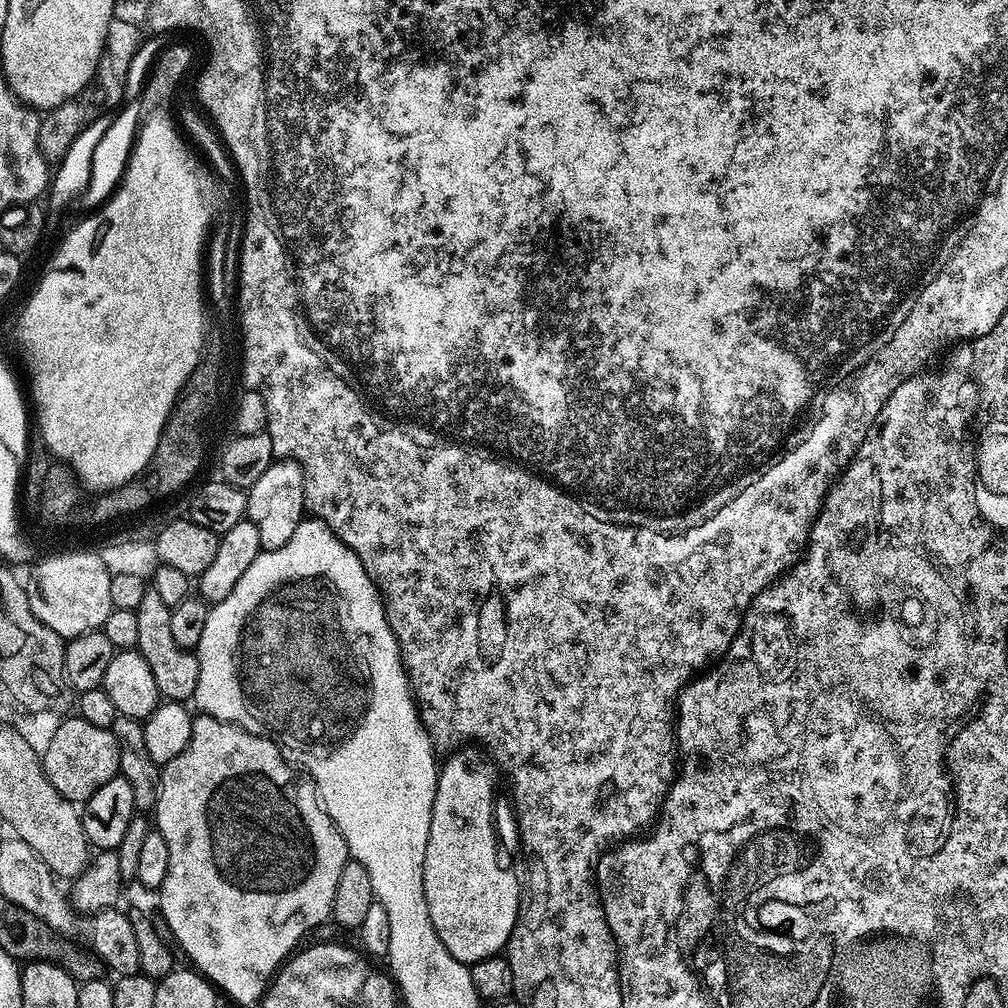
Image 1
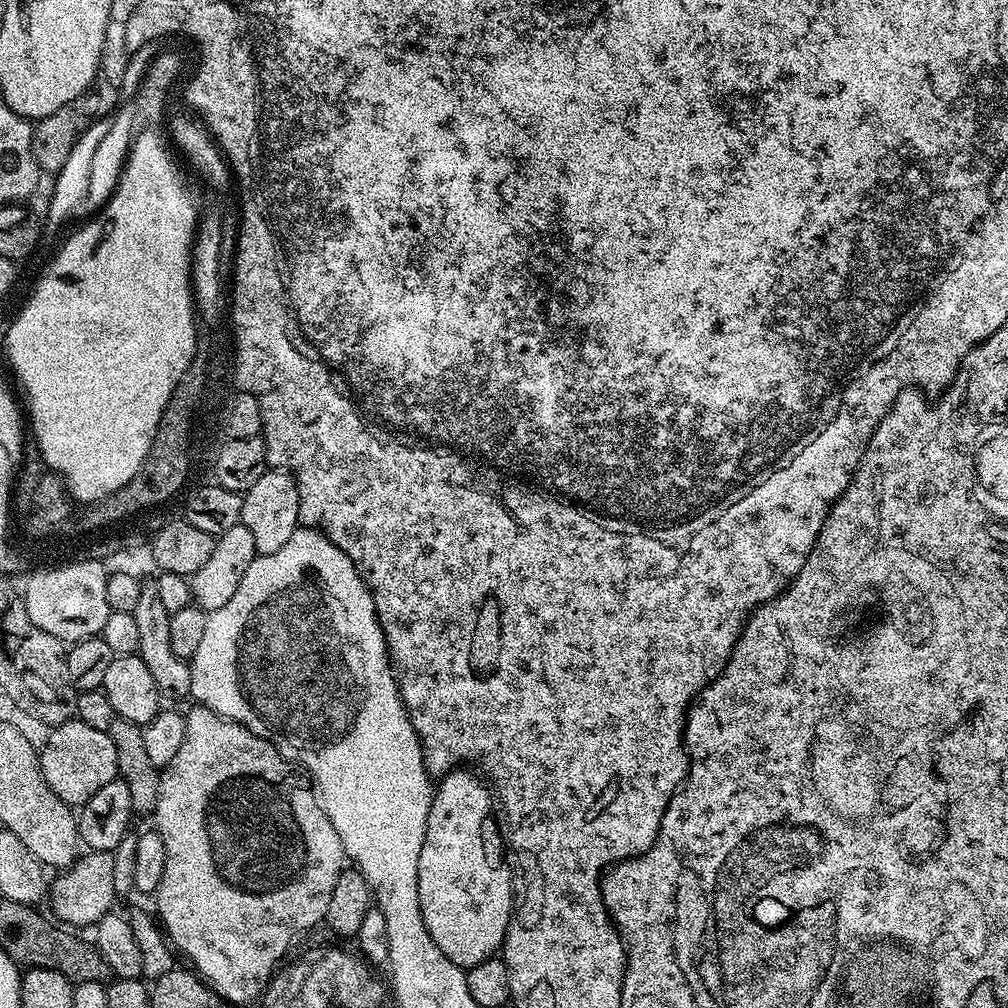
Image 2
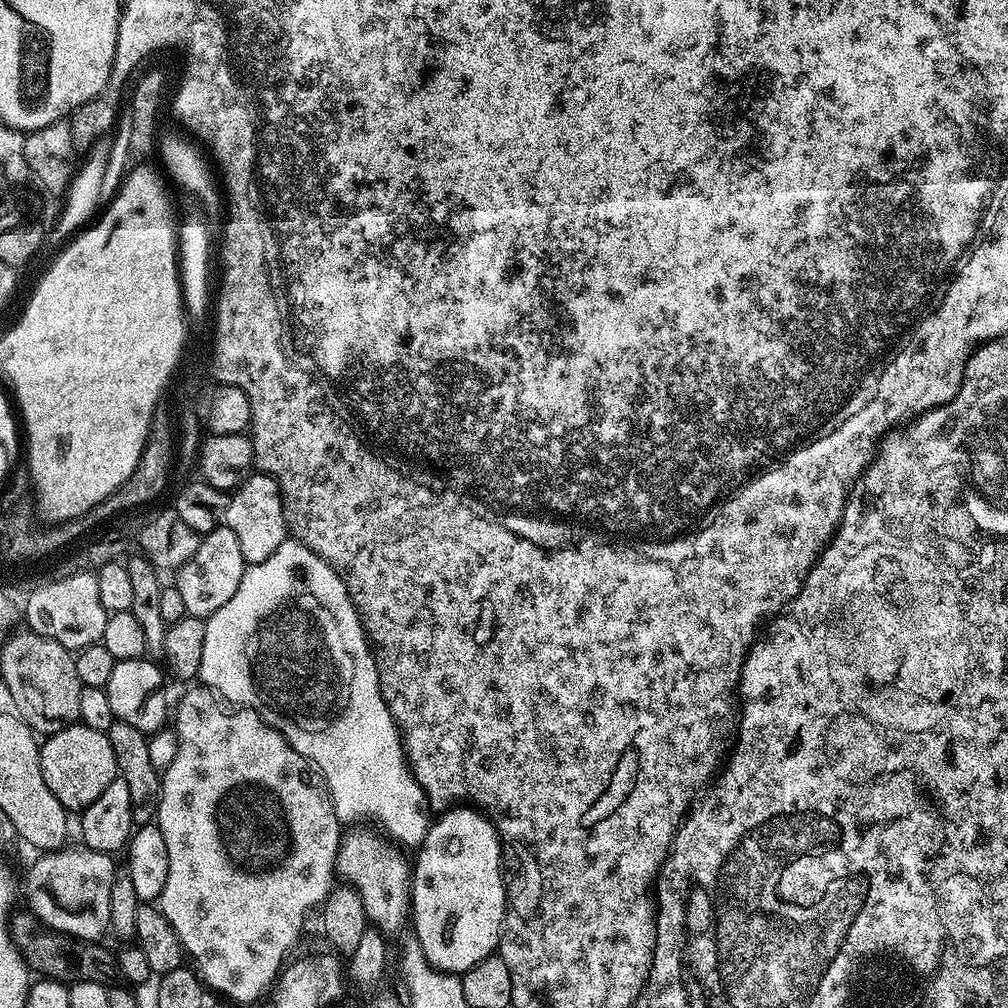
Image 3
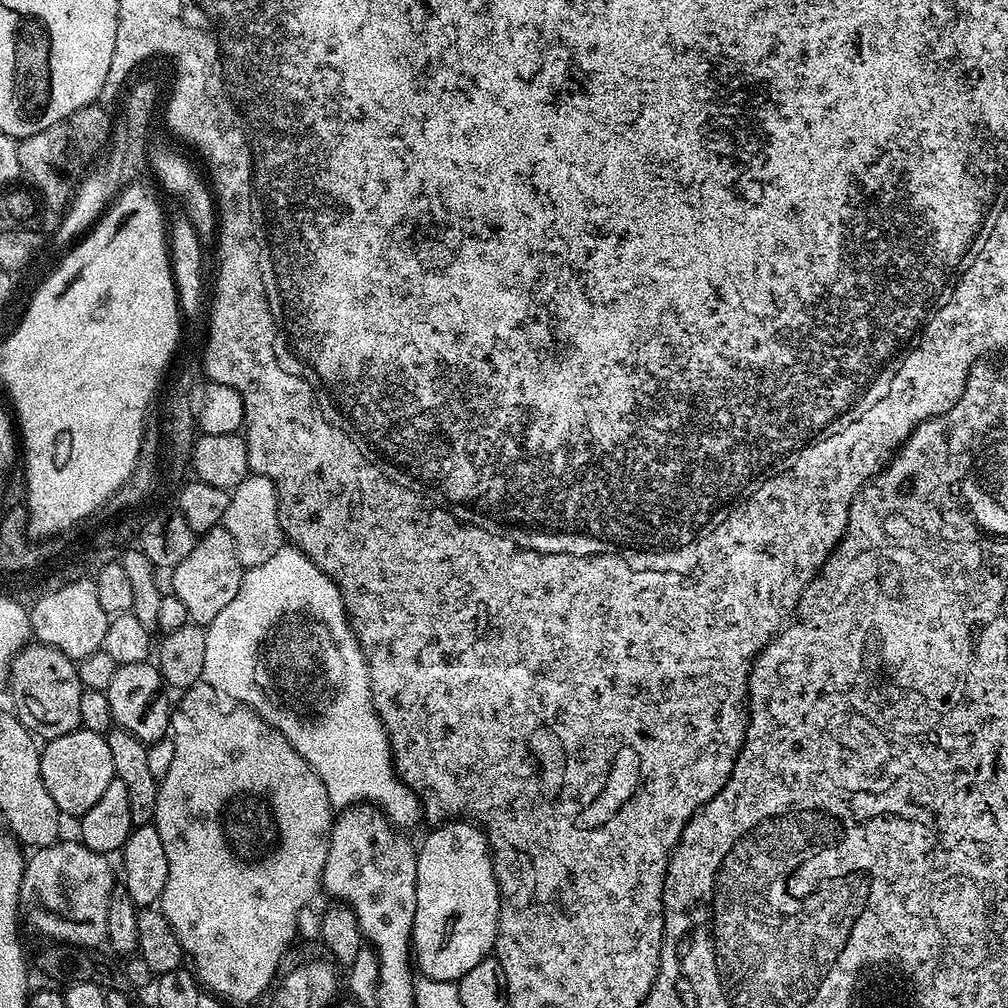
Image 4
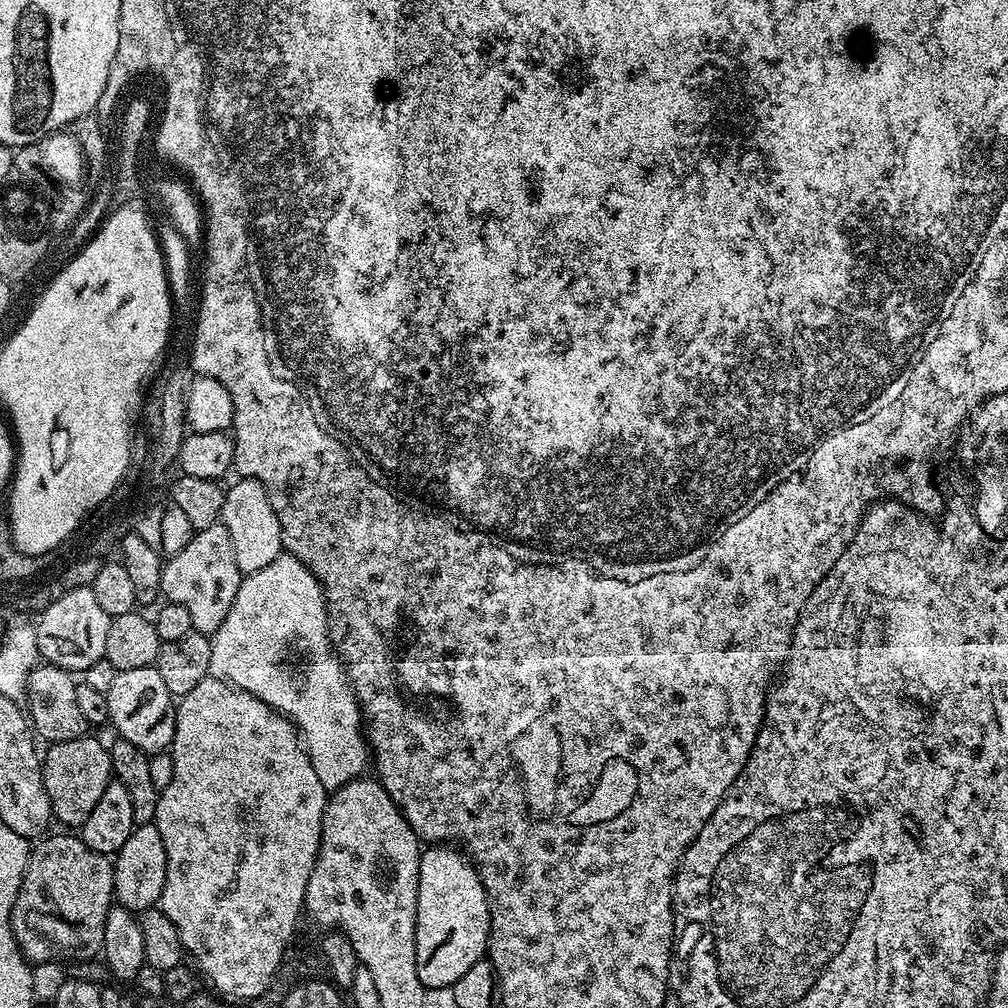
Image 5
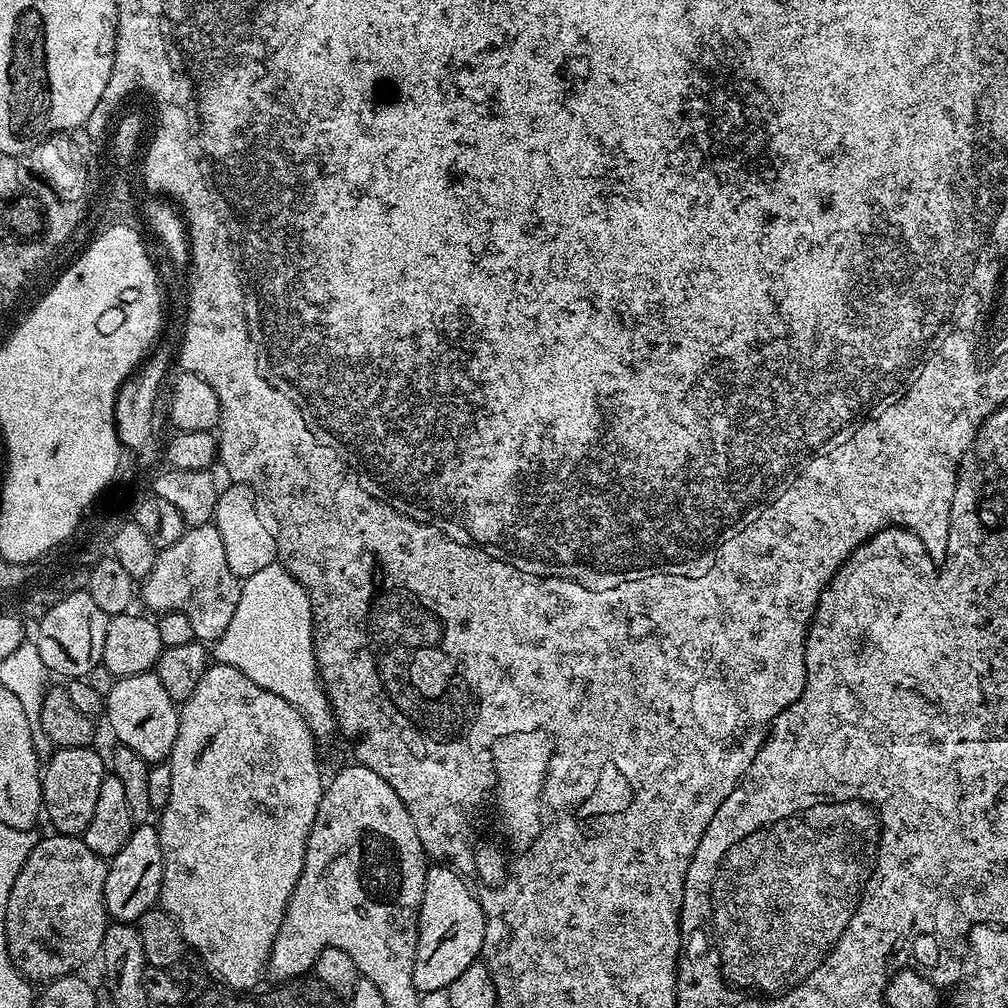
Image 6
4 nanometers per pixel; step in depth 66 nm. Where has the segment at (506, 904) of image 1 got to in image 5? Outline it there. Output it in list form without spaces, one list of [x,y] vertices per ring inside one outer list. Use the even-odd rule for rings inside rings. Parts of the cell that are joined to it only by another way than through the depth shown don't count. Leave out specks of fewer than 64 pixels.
[[[428,846],[420,853],[416,915],[416,965],[424,989],[451,988],[474,962],[485,959],[492,915],[475,864],[452,846]]]

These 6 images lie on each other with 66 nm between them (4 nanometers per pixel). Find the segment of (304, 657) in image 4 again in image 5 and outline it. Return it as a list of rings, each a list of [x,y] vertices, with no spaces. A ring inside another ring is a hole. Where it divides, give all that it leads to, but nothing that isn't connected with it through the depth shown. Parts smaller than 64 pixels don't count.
[[[281,554],[274,564],[251,573],[238,594],[234,594],[230,614],[226,614],[222,626],[211,633],[210,639],[211,675],[254,694],[254,698],[266,702],[266,706],[291,720],[308,751],[318,782],[322,782],[324,788],[335,790],[365,775],[364,767],[370,764],[370,749],[362,727],[360,704],[328,634],[328,604],[324,600],[324,589],[306,565],[298,562],[298,558]]]

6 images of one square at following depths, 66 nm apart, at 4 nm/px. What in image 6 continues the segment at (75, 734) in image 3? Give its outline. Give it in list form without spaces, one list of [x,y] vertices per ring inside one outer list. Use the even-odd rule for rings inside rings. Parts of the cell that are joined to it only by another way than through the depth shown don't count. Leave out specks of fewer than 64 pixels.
[[[92,746],[56,748],[43,765],[40,778],[44,795],[43,811],[46,813],[46,820],[48,816],[49,822],[56,827],[53,829],[61,836],[83,837],[86,826],[90,826],[90,818],[94,818],[98,789],[106,775],[105,757],[103,760],[94,749]]]

